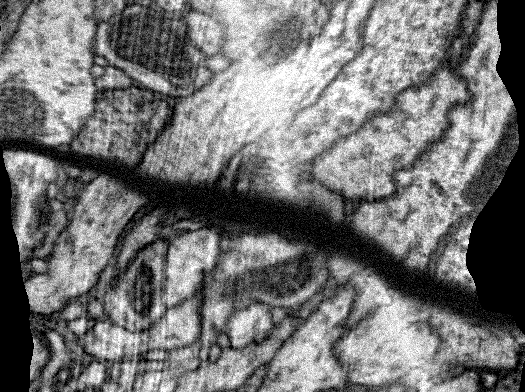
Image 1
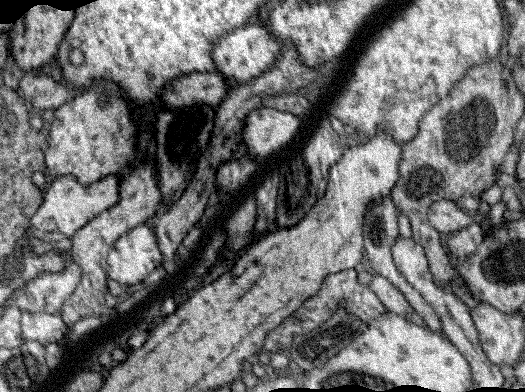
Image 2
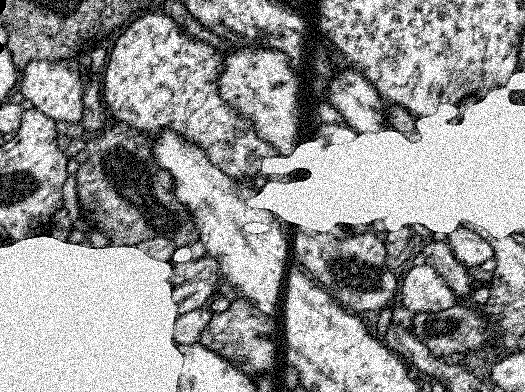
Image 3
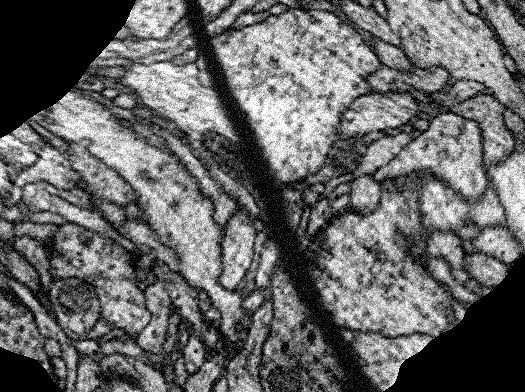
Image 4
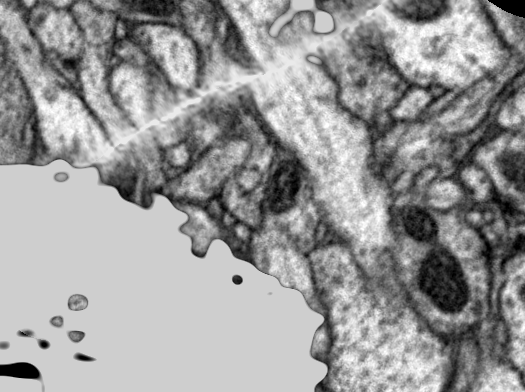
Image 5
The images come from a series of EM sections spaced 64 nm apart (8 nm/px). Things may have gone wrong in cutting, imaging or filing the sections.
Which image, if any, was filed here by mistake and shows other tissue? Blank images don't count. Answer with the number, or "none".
4

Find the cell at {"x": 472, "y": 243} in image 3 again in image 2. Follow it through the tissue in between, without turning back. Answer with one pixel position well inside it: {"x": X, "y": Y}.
{"x": 137, "y": 255}

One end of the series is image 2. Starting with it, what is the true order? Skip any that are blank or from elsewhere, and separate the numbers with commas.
2, 5, 3, 1

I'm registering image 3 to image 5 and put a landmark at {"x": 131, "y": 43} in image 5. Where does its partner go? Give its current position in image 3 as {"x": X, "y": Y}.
{"x": 470, "y": 285}

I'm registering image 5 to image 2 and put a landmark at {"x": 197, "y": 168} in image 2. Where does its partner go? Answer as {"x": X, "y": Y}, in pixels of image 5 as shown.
{"x": 143, "y": 187}

